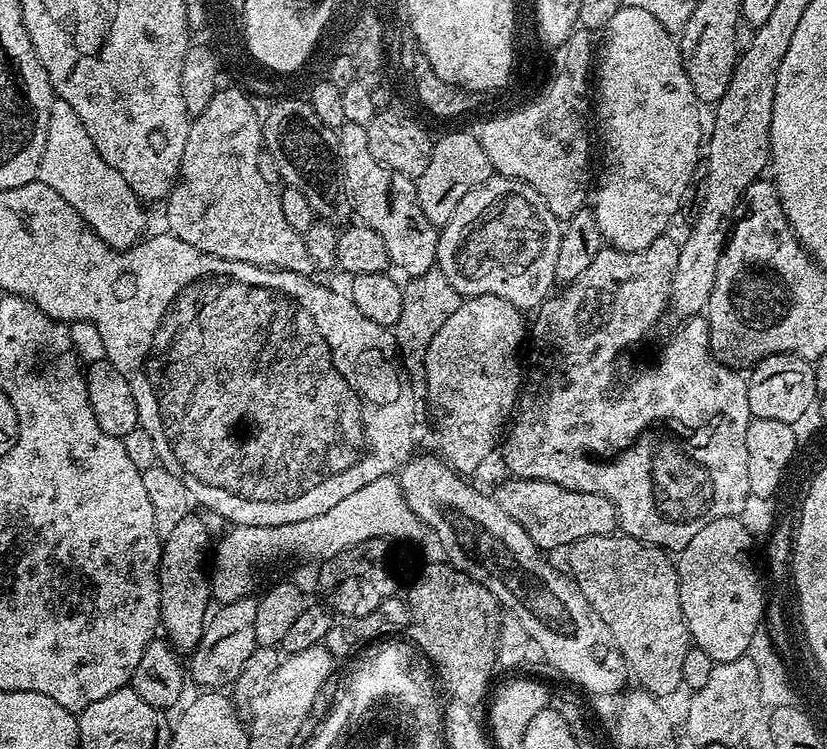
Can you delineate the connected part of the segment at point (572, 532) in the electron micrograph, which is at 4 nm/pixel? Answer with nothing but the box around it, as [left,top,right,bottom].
[494,478,618,550]

